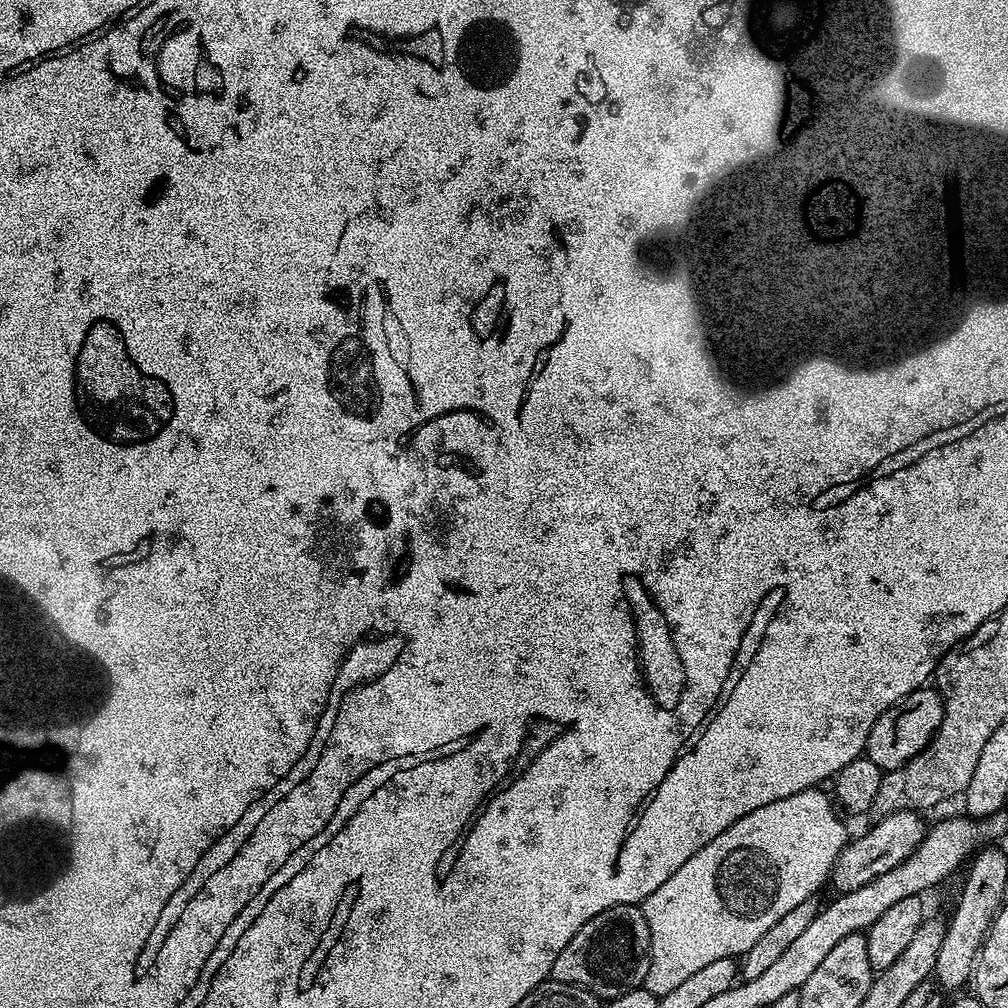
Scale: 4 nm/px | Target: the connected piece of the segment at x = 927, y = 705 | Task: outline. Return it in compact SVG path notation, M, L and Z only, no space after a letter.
M925 686L914 690L906 698L902 698L886 714L874 722L874 730L870 730L867 759L873 760L881 770L897 768L914 758L936 736L944 717L944 700L935 687Z

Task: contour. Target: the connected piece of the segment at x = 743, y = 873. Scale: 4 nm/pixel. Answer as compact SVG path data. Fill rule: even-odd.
M807 788L798 794L790 794L790 798L778 798L778 802L750 810L750 814L722 830L714 842L706 842L694 858L682 862L682 866L678 866L678 870L674 870L654 894L642 901L652 943L652 965L643 988L659 998L670 994L670 990L686 982L690 974L698 974L702 966L718 958L743 957L750 946L754 946L754 942L778 922L778 918L806 902L806 898L816 896L819 888L829 883L832 868L848 843L850 833L840 821L841 813L834 807L833 797L820 791L824 790Z

